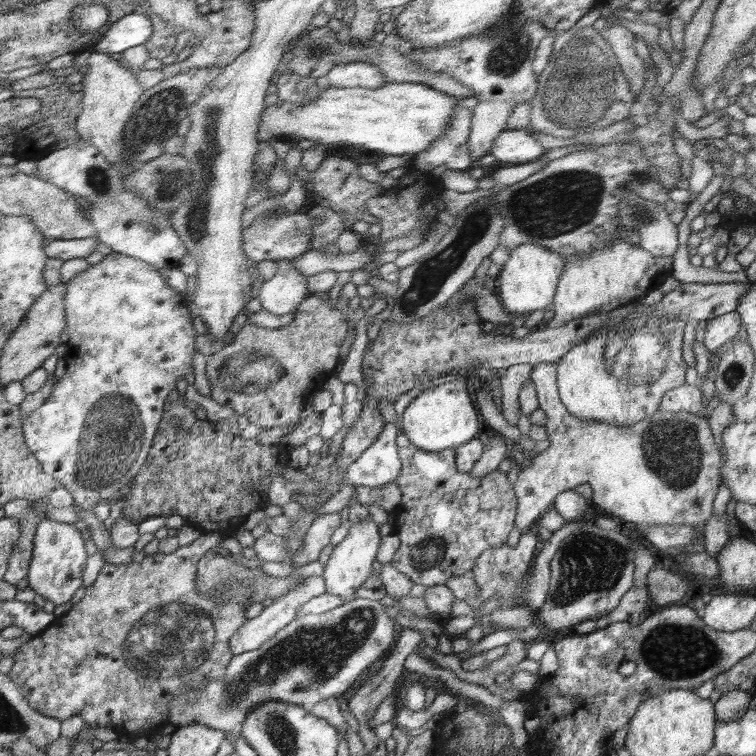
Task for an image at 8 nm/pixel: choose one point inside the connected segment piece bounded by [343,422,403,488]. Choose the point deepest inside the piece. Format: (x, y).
(380, 464)

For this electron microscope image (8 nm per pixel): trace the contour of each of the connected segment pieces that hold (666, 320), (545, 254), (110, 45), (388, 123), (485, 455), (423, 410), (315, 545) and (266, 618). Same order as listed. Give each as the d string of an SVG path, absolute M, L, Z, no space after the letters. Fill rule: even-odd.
M637 301L632 302L632 306L637 311L645 312L645 324L642 329L629 330L626 323L616 327L602 327L556 362L562 403L566 405L568 411L582 420L599 420L604 424L634 426L641 420L650 418L659 410L662 398L668 391L684 385L686 364L682 360L682 332L684 332L686 322L676 319L676 316L672 317L671 313L660 317L653 308L640 305ZM644 360L648 360L648 366L644 368L642 364L638 368L636 362L644 362Z
M523 244L516 247L498 273L498 278L500 278L498 296L504 310L512 314L530 314L534 310L542 310L550 306L555 300L559 278L565 266L566 262L558 252L542 244Z
M132 13L110 25L102 39L96 44L100 53L125 52L145 45L154 34L154 23L146 14Z
M386 82L384 86L374 89L361 87L336 88L318 90L318 95L310 97L306 103L296 103L278 100L276 104L268 106L263 112L263 124L259 125L259 140L267 142L274 147L280 161L292 148L301 148L305 151L323 144L326 148L340 150L348 145L362 146L366 150L380 154L402 156L403 154L418 155L427 150L432 143L436 142L446 131L451 117L459 108L474 108L479 104L478 99L454 98L448 94L442 94L440 90L430 88L426 84L410 82Z
M489 431L486 435L485 445L480 460L475 462L470 474L481 477L495 471L504 458L509 457L509 444L504 435L497 431Z
M462 376L436 388L425 388L406 406L401 418L401 430L412 444L426 452L440 452L471 442L474 434L480 430L480 418L466 388L467 378Z
M340 514L319 515L311 529L304 536L304 548L298 556L294 556L290 564L294 567L304 567L308 563L319 560L324 547L331 544L332 535L342 525Z
M310 576L310 578L302 580L302 583L294 588L294 591L290 591L288 595L275 600L271 606L264 607L264 610L259 616L247 619L247 622L235 632L230 640L232 653L235 655L242 655L252 650L258 650L268 639L272 639L274 635L288 626L294 620L295 616L298 615L299 608L308 603L308 600L312 600L312 598L316 596L322 596L326 592L327 582L324 581L322 576Z

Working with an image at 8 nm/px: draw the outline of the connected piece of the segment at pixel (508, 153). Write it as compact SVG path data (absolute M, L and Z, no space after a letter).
M508 128L495 138L490 150L500 162L514 165L536 162L546 152L528 130Z

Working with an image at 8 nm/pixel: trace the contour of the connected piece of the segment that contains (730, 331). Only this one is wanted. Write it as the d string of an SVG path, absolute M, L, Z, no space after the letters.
M735 310L727 312L708 321L702 343L712 355L719 351L723 344L730 343L740 331L741 326L740 314Z

